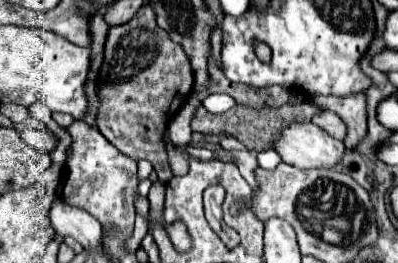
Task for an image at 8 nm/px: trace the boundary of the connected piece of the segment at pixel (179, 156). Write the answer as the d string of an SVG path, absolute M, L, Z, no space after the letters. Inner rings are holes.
M167 134L163 136L165 138L165 144L167 144L167 152L169 152L169 162L173 166L173 174L179 176L179 174L187 174L187 152L177 152L177 148L169 142Z

